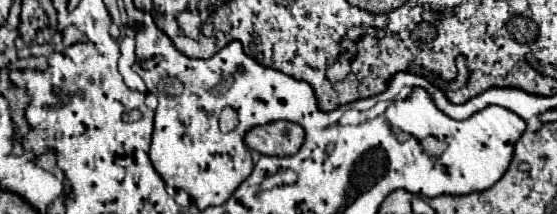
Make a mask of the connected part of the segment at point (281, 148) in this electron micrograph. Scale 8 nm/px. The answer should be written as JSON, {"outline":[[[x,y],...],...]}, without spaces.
{"outline":[[[286,120],[270,122],[264,126],[252,128],[246,138],[246,146],[258,154],[266,156],[292,156],[300,150],[304,142],[302,126]]]}

